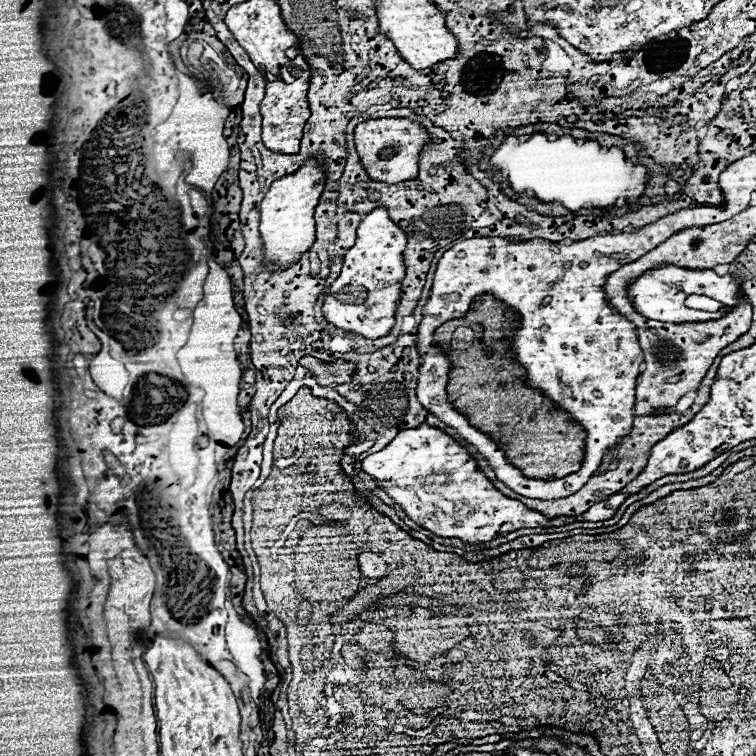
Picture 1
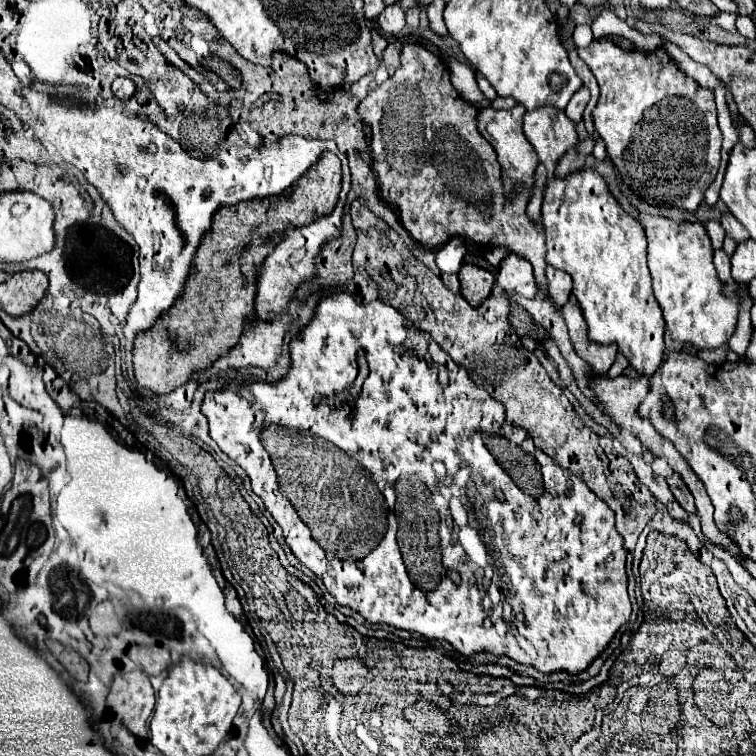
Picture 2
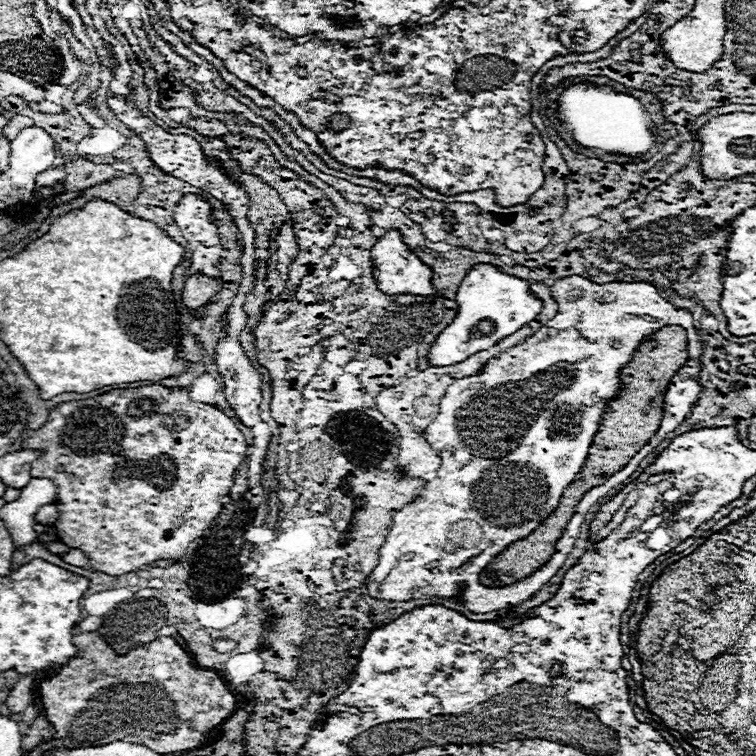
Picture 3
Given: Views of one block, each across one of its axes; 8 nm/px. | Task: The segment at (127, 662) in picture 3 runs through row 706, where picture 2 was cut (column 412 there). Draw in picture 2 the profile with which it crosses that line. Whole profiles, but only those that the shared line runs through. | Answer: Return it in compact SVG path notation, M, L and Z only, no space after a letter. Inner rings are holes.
M406 44L402 48L402 66L382 86L376 86L368 92L368 96L360 102L358 112L372 130L372 170L378 178L380 196L388 204L392 202L396 206L402 226L418 244L424 244L430 250L438 250L440 246L444 246L444 242L448 242L448 238L464 236L478 244L508 246L512 252L532 262L540 286L538 296L548 300L544 276L544 230L540 224L534 224L526 216L528 192L524 190L512 202L502 196L502 172L498 156L490 142L484 140L484 136L476 128L478 108L468 104L454 90L450 82L450 70L444 60L440 60L436 54L428 52L418 44Z

